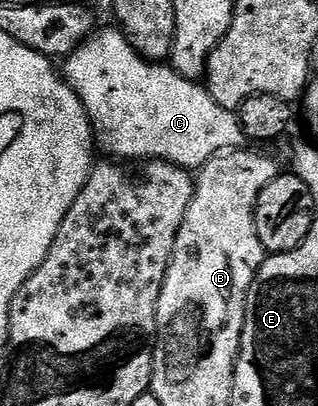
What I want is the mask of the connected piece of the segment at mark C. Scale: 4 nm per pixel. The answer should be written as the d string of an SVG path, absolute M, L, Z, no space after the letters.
M101 28L86 38L66 58L62 65L62 76L83 103L92 124L95 144L112 159L140 157L173 161L189 171L199 170L210 158L233 149L243 149L249 144L248 136L242 131L240 118L226 107L218 107L200 81L186 79L168 63L148 61L130 44L119 28Z

